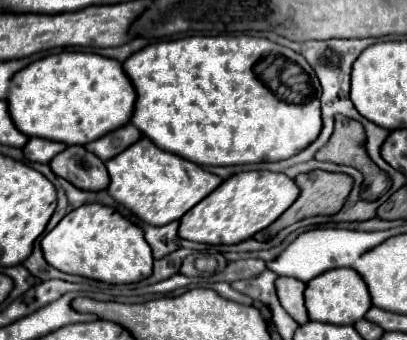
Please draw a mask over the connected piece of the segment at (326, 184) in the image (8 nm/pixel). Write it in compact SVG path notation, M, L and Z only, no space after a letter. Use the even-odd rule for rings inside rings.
M322 170L298 174L294 182L300 188L300 196L296 198L292 208L288 208L268 228L270 236L276 236L280 230L304 218L320 216L320 214L330 216L340 212L346 196L352 190L352 178L348 174L334 174L334 172L322 172Z

